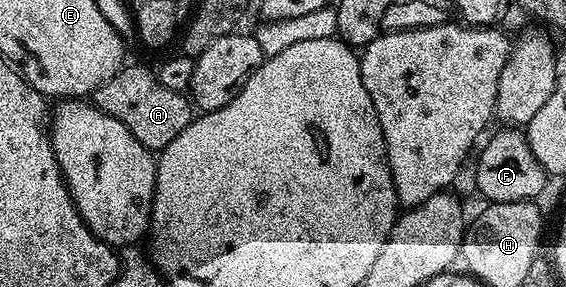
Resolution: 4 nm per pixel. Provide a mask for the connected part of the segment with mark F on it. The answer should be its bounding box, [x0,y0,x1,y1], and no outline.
[476,126,548,204]

